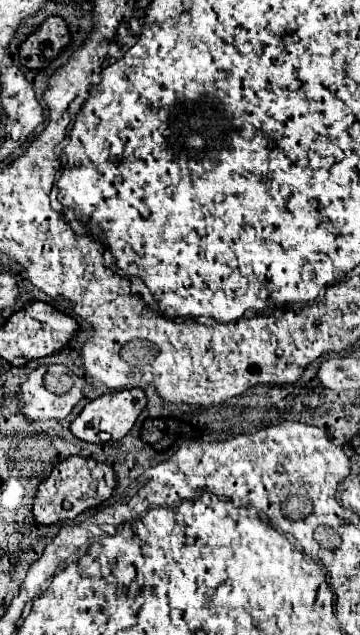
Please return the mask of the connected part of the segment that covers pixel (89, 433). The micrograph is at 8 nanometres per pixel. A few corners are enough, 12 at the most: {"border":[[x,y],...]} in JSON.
{"border":[[139,388],[99,396],[71,422],[71,434],[121,440],[145,408]]}

